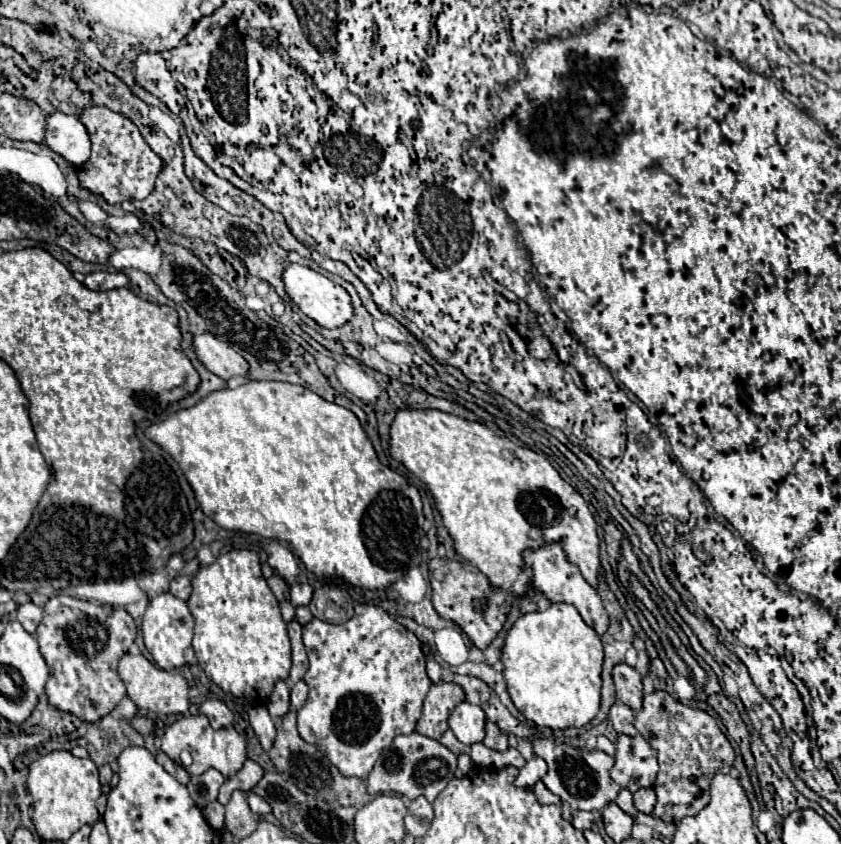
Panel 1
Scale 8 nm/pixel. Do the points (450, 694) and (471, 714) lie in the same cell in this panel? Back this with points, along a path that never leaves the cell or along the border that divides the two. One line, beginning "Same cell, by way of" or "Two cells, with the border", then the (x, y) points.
Two cells, with the border (449, 730), (449, 718), (451, 717), (452, 711), (454, 711), (454, 709), (460, 703), (463, 703), (466, 700)

